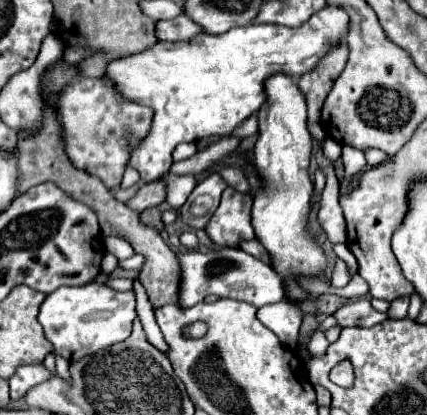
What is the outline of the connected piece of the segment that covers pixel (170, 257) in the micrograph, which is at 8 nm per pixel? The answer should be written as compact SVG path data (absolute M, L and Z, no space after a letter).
M45 107L45 119L43 119L43 129L37 137L25 137L25 135L19 135L19 161L17 161L17 169L19 169L19 181L17 181L17 195L25 193L27 189L31 189L33 185L39 185L39 183L45 183L45 181L51 181L55 183L59 189L63 189L65 193L69 193L75 201L81 201L85 205L89 205L97 217L99 217L99 225L101 225L101 231L105 237L109 235L117 235L117 237L123 237L127 241L131 241L133 249L141 255L145 255L145 265L141 269L141 275L139 275L139 281L143 283L147 295L149 295L149 301L153 303L153 307L163 307L167 303L177 303L179 301L179 277L181 277L181 265L175 257L175 251L161 239L161 235L151 229L151 227L145 227L141 221L139 221L139 213L137 211L131 211L125 203L117 201L111 191L97 179L97 177L91 177L79 169L75 169L71 165L71 161L67 159L65 151L63 151L63 141L61 141L61 123L57 119L57 113L51 109L51 107Z

